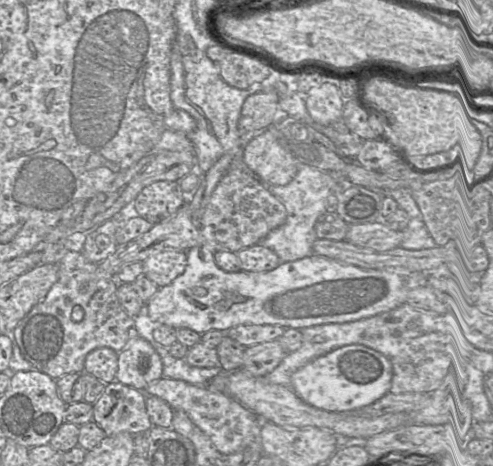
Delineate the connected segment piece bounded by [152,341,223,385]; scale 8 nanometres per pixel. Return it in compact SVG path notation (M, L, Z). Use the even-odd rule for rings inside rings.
M155 341L152 345L161 357L164 378L182 380L194 385L204 385L223 371L219 367L205 368L192 366L184 358L171 356L168 348L161 346Z

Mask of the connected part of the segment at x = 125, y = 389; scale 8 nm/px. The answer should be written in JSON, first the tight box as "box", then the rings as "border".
{"box":[92,381,153,436],"border":[[[114,381],[108,383],[103,393],[92,403],[93,422],[98,424],[107,436],[119,433],[137,435],[153,427],[146,410],[146,393]]]}

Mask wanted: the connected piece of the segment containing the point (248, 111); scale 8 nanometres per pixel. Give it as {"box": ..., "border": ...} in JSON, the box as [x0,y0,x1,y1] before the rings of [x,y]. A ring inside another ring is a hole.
{"box":[239,92,288,135],"border":[[[262,92],[244,101],[239,127],[244,134],[255,135],[288,115],[282,111],[280,98],[275,92]]]}

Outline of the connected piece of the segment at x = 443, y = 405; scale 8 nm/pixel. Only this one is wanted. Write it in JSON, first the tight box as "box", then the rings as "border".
{"box":[406,369,474,450],"border":[[[451,369],[444,377],[441,385],[432,392],[430,404],[417,412],[406,413],[410,415],[411,423],[420,425],[445,425],[451,424],[455,430],[457,438],[462,443],[462,449],[466,450],[466,444],[473,438],[474,420],[471,407],[458,386],[456,372]]]}

